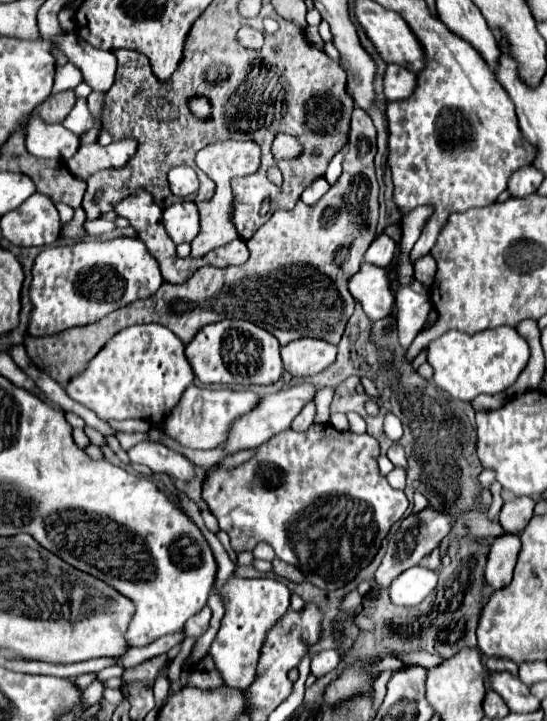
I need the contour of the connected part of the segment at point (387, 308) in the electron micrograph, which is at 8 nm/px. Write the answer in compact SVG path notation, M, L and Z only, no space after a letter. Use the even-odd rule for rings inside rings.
M363 263L349 279L349 291L363 305L371 321L387 319L395 311L395 293L387 277L387 269Z

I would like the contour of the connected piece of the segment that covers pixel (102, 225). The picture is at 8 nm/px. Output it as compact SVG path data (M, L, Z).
M98 219L94 221L86 220L84 227L88 234L90 235L100 235L106 232L113 231L116 228L116 225L113 221Z

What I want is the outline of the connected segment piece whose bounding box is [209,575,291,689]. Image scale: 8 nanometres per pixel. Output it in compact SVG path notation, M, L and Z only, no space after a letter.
M231 575L227 579L227 587L223 589L225 601L225 617L221 621L221 629L211 644L209 655L213 657L217 669L221 671L225 685L235 689L245 689L253 683L257 661L261 655L261 645L265 641L265 633L285 615L289 609L289 589L285 583L275 577L261 579L239 579Z

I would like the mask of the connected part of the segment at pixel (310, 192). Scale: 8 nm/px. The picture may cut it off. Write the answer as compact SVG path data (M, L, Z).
M321 177L321 179L317 179L311 187L307 187L305 191L303 191L303 195L301 195L301 201L305 203L305 205L309 205L309 207L313 207L325 193L329 191L329 185L327 185L327 181L325 181L325 177Z

